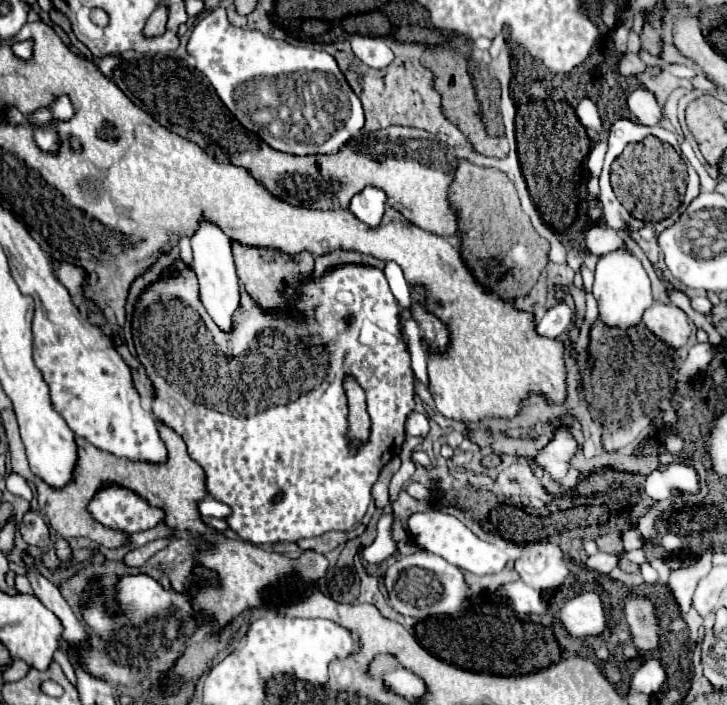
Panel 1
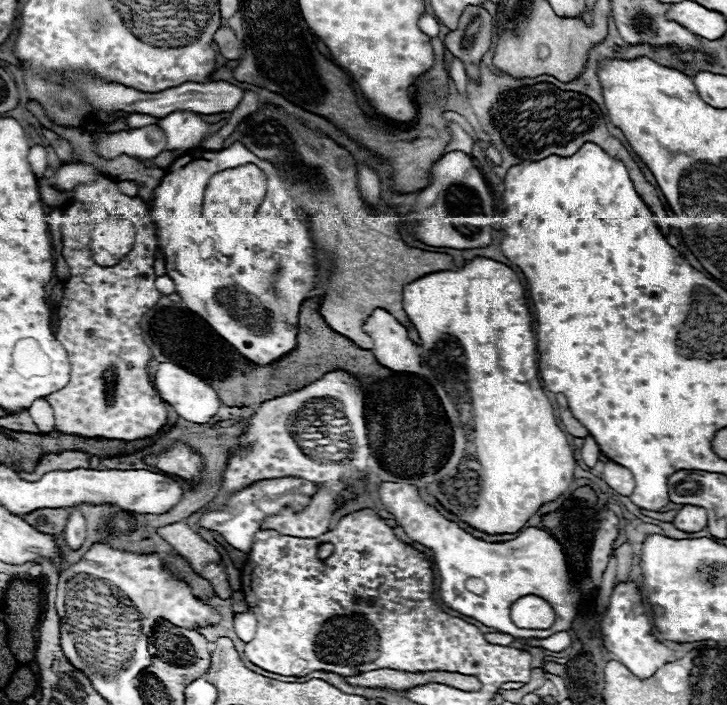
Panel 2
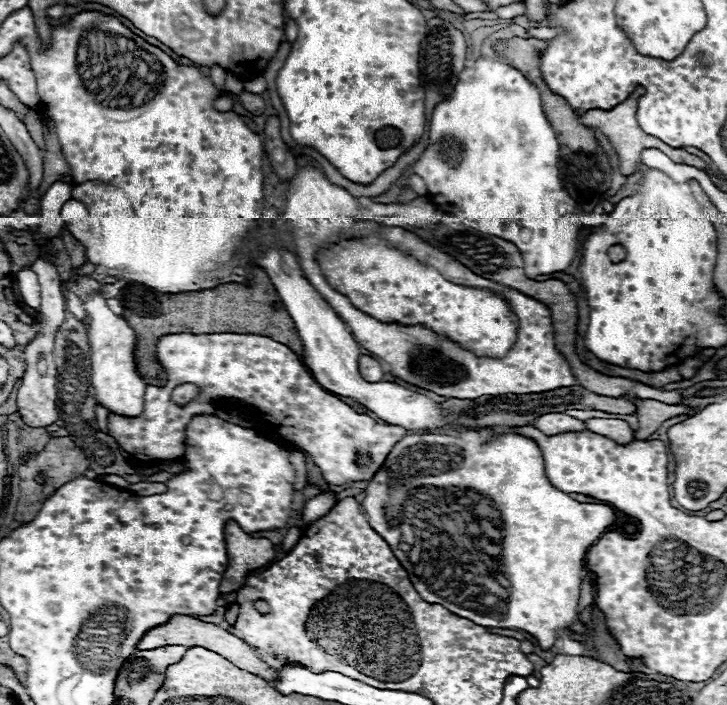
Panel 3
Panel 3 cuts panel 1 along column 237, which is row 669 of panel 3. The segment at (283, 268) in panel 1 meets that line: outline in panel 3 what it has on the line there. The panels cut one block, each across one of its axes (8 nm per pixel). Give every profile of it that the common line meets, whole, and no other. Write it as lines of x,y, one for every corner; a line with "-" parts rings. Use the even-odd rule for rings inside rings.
176,614
172,616
166,624
160,624
160,626
154,626
150,628
142,638
140,642
136,644
138,650
152,650
156,646
166,646
166,644
178,644
178,646
204,646
206,650
212,650
216,654
220,654
222,658
226,658
228,662
232,662
234,666
240,666
242,670
248,670
264,680
274,680
274,670
260,660
260,656
246,644
242,642
240,638
236,638
234,634
230,634
228,630
216,626
216,624
208,624
208,622
202,622
202,620
196,620
192,616
184,616
184,614

